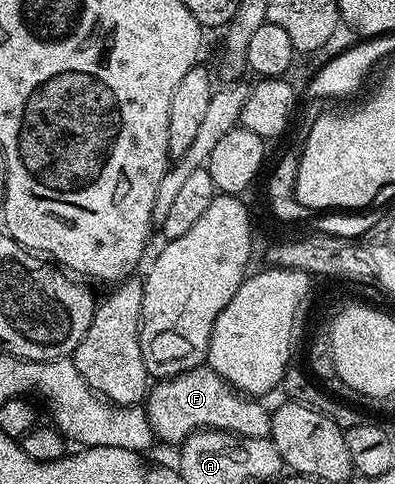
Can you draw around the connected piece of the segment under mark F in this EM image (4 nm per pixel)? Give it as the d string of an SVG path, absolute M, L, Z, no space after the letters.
M209 365L194 367L174 379L157 380L144 400L146 416L154 430L155 440L181 445L199 429L229 431L232 435L267 438L270 433L271 412L265 402L244 395L224 382Z

